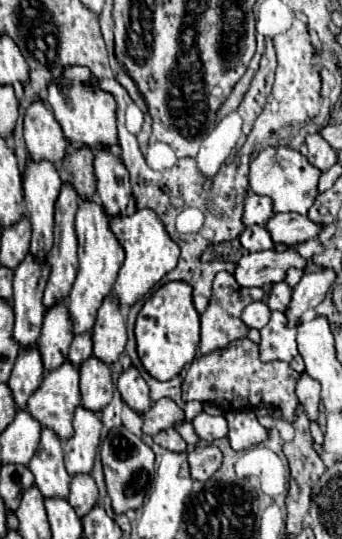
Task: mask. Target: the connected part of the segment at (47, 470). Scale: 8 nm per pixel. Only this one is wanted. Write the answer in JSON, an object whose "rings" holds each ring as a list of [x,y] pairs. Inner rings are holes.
{"rings":[[[43,429],[39,451],[27,465],[35,477],[35,485],[45,499],[67,499],[71,477],[63,465],[61,441],[53,431]]]}

